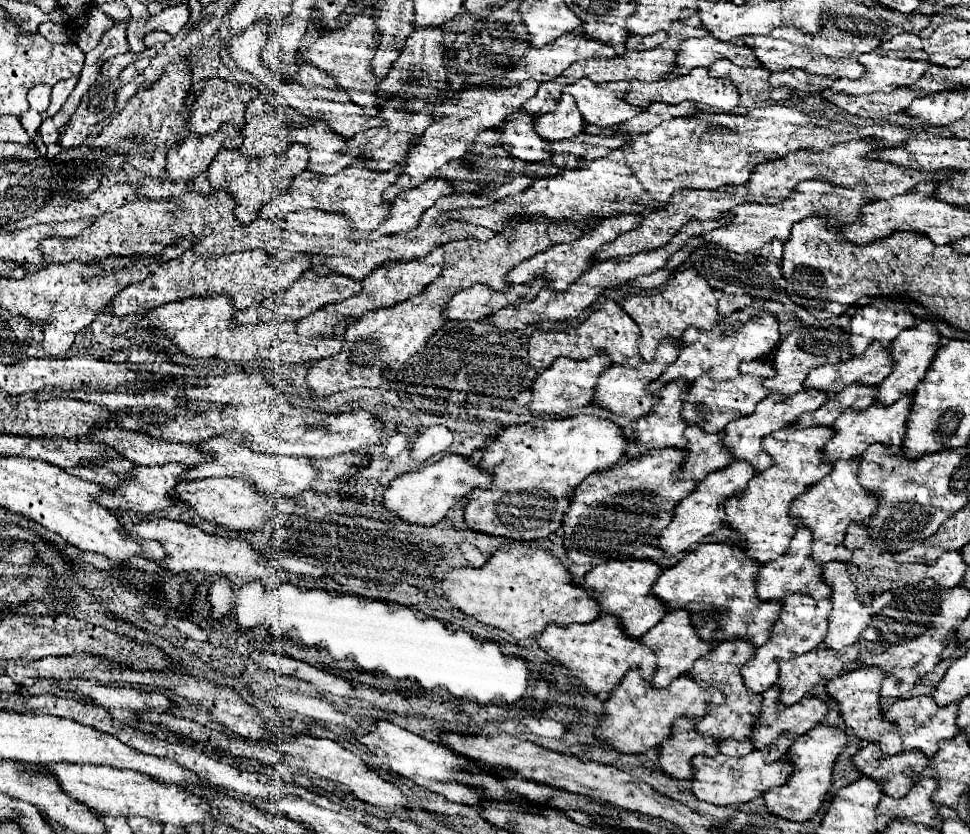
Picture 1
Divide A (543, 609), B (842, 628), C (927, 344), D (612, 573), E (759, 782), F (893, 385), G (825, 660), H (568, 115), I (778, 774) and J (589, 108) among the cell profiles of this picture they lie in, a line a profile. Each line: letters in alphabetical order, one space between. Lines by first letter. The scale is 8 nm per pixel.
A
B
C F
D
E I
G
H
J

